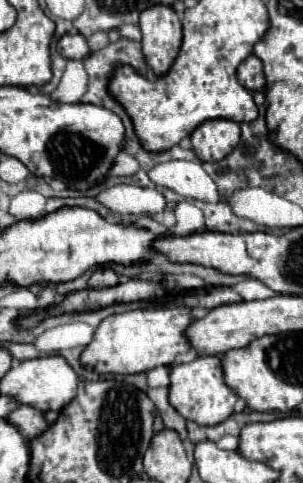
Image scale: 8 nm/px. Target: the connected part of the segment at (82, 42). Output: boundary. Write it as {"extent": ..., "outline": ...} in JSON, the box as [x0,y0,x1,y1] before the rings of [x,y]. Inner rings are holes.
{"extent":[57,33,91,59],"outline":[[[65,33],[57,43],[57,51],[67,59],[85,59],[91,53],[87,39],[79,33],[75,33],[75,35]]]}

